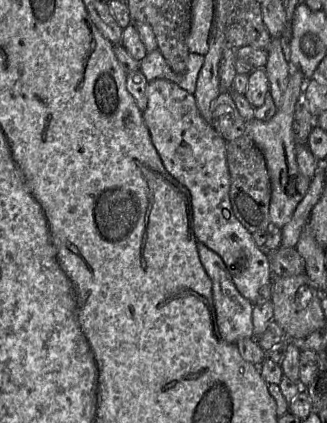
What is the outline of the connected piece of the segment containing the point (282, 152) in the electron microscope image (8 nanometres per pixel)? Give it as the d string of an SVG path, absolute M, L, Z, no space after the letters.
M290 65L287 88L282 97L281 107L277 109L275 115L269 121L253 118L245 124L244 135L255 143L265 158L271 182L269 216L272 227L279 230L290 221L297 205L309 189L311 182L310 179L304 177L298 170L296 145L292 135L295 107L302 97L306 82L307 80L304 78L301 70Z

